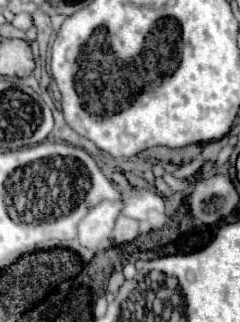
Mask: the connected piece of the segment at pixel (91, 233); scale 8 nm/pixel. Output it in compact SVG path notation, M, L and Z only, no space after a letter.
M102 201L88 211L78 227L78 239L92 251L106 249L110 245L114 221L122 211L122 201Z

